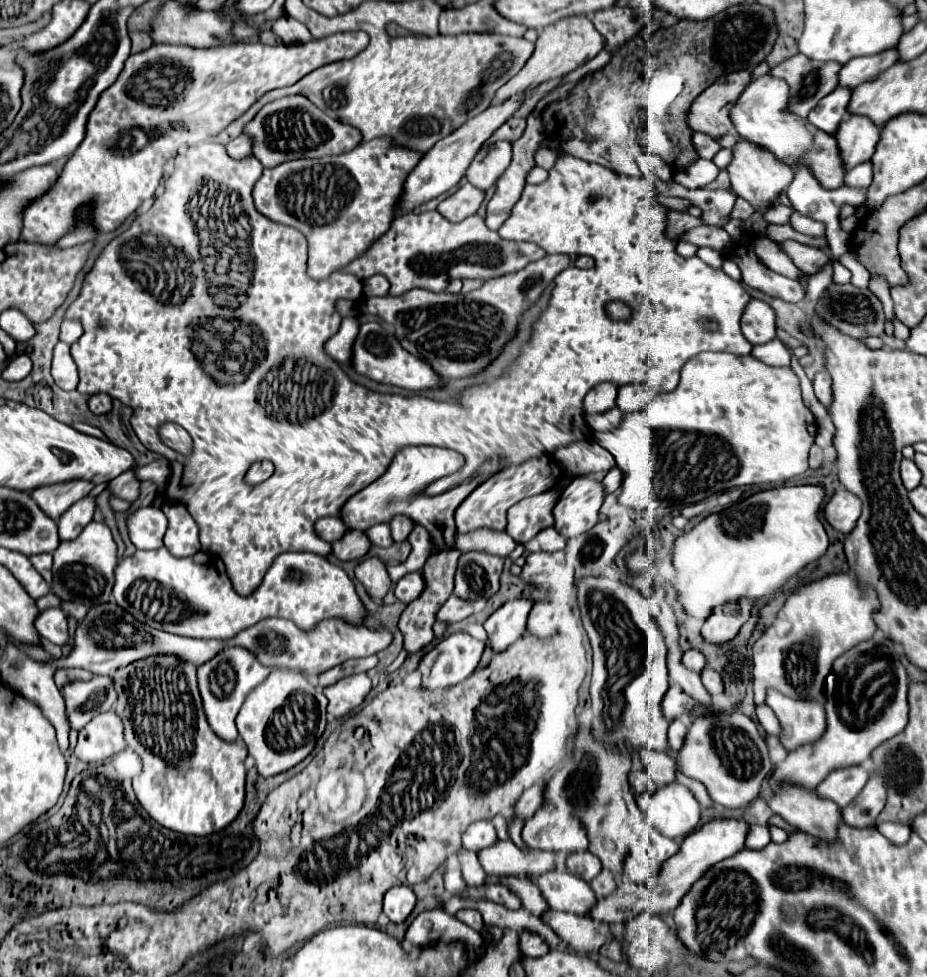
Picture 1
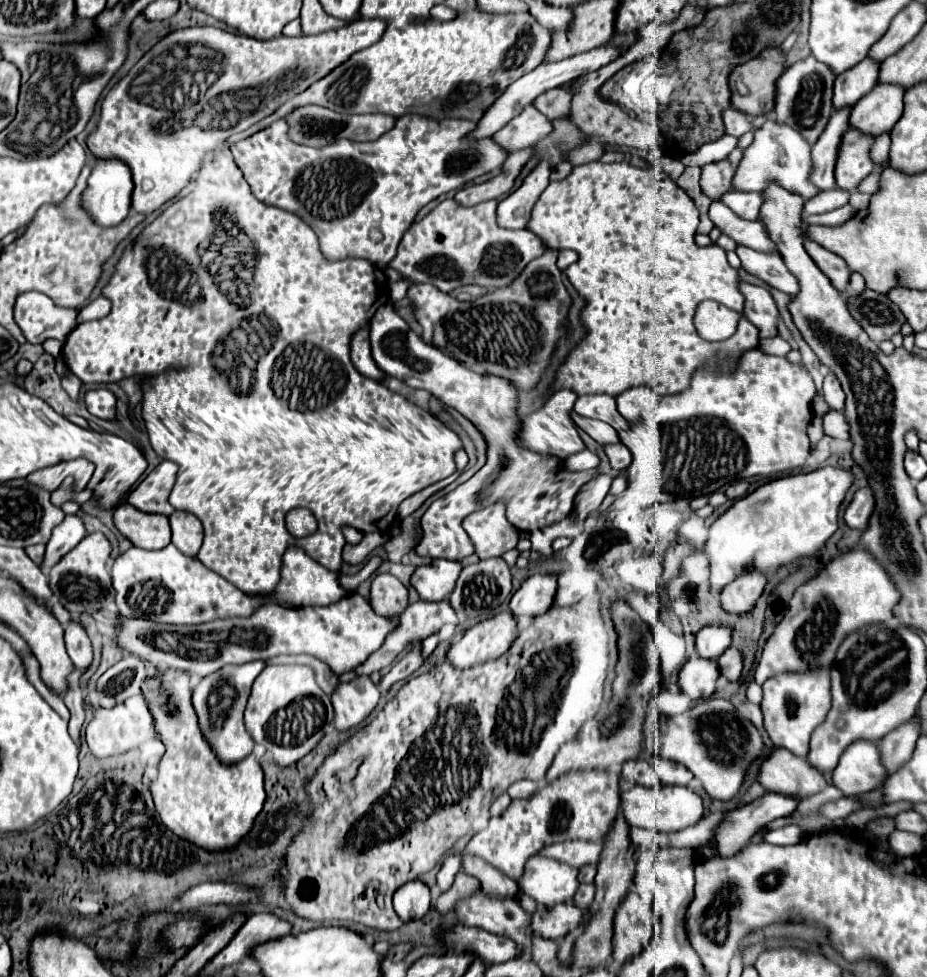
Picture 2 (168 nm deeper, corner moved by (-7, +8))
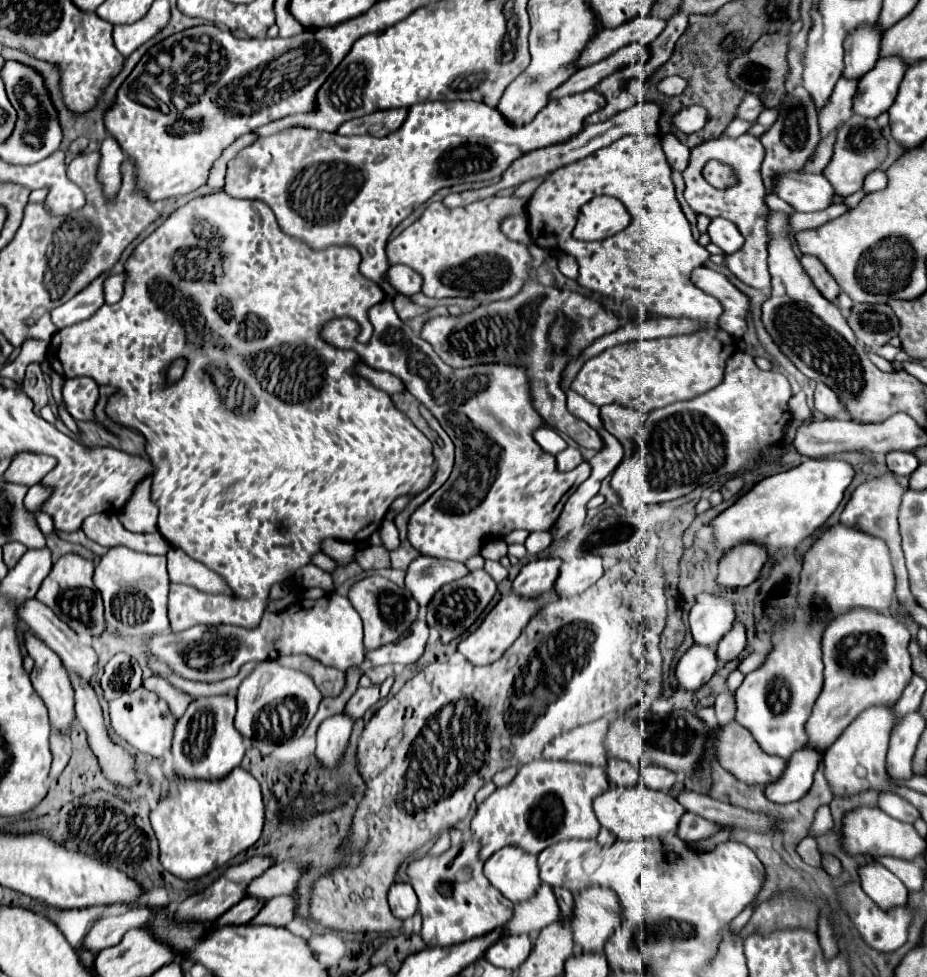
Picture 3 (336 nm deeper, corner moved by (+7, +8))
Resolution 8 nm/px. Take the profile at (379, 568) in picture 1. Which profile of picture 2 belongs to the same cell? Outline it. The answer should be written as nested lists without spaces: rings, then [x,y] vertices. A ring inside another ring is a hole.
[[[378,574],[370,588],[370,606],[382,618],[396,618],[408,606],[408,588],[392,574]]]

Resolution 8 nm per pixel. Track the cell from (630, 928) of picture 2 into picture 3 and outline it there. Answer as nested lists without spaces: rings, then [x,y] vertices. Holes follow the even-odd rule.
[[[602,886],[582,890],[574,898],[574,914],[574,942],[586,952],[602,952],[604,942],[624,922],[620,900],[612,890]]]

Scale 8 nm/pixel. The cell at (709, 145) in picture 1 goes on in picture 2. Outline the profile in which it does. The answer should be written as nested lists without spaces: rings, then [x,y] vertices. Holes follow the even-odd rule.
[[[730,108],[726,110],[724,114],[724,122],[726,122],[726,134],[732,134],[732,136],[742,136],[750,130],[754,130],[752,126],[752,116],[744,114],[742,110],[736,110],[736,108]]]

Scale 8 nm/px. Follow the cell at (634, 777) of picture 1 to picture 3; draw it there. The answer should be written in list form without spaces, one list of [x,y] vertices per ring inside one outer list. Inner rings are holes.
[[[610,758],[606,772],[608,772],[608,780],[616,786],[636,786],[638,784],[638,770],[630,762]]]

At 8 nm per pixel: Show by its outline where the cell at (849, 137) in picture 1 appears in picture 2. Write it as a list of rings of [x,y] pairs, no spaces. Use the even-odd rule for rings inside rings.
[[[876,84],[854,104],[850,126],[872,136],[892,130],[902,116],[902,98],[904,88],[900,88],[900,84]]]

